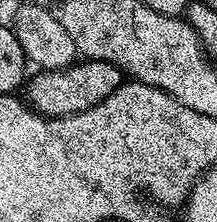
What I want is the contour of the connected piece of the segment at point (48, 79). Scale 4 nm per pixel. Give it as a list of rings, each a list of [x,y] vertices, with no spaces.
[[[77,61],[60,71],[40,71],[33,79],[31,76],[26,83],[26,102],[33,111],[50,119],[77,115],[98,105],[98,101],[106,101],[106,97],[110,97],[125,79],[123,71],[106,61]]]

